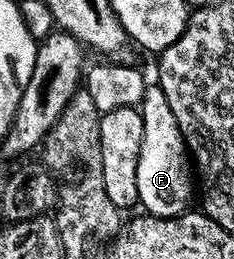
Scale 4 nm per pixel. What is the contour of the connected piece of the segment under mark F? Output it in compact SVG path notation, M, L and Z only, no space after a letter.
M146 84L139 108L143 115L143 143L139 151L137 172L140 208L145 208L142 210L151 217L178 217L190 208L189 200L195 197L195 177L191 172L185 140L175 123L171 103L167 103L167 95L163 95L160 84Z

